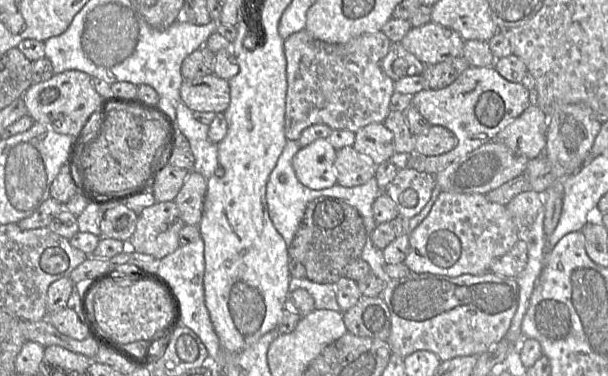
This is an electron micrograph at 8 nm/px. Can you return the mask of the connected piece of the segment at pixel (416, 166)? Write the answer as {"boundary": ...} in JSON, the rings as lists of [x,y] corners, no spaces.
{"boundary":[[[470,66],[449,86],[422,90],[412,95],[412,106],[430,125],[450,130],[457,138],[457,145],[453,150],[438,156],[411,154],[407,168],[435,175],[455,160],[494,141],[501,130],[533,103],[532,92],[522,83],[506,80],[493,67]]]}

